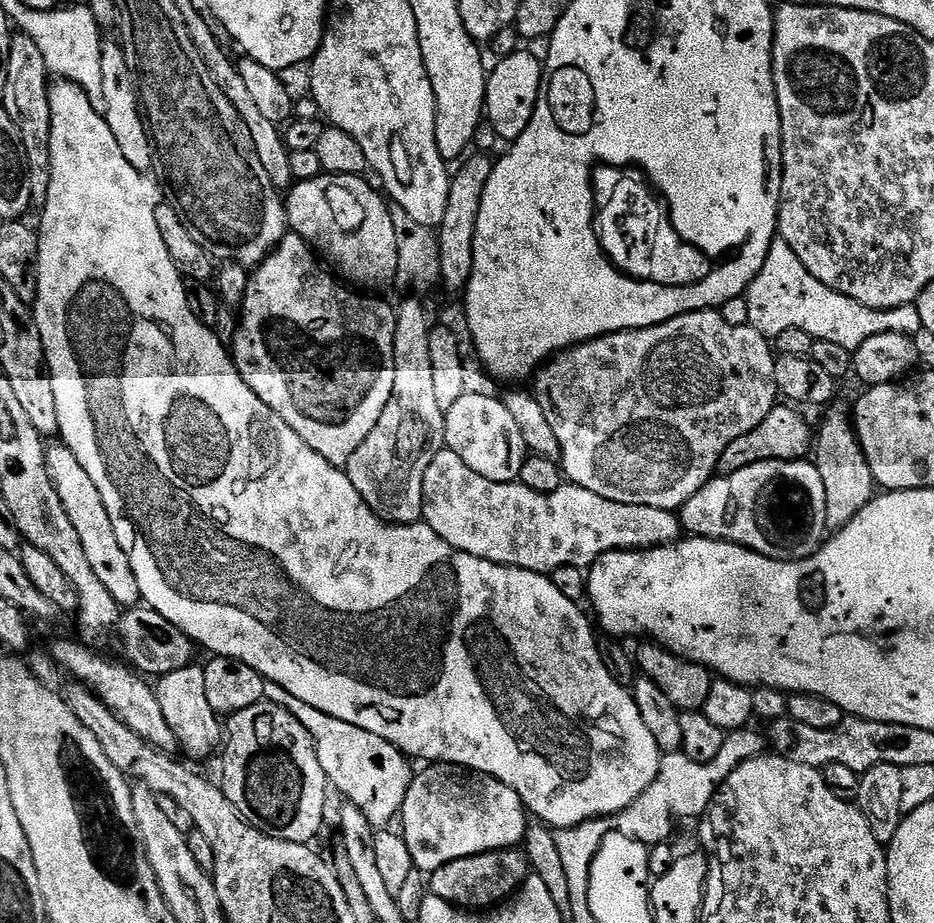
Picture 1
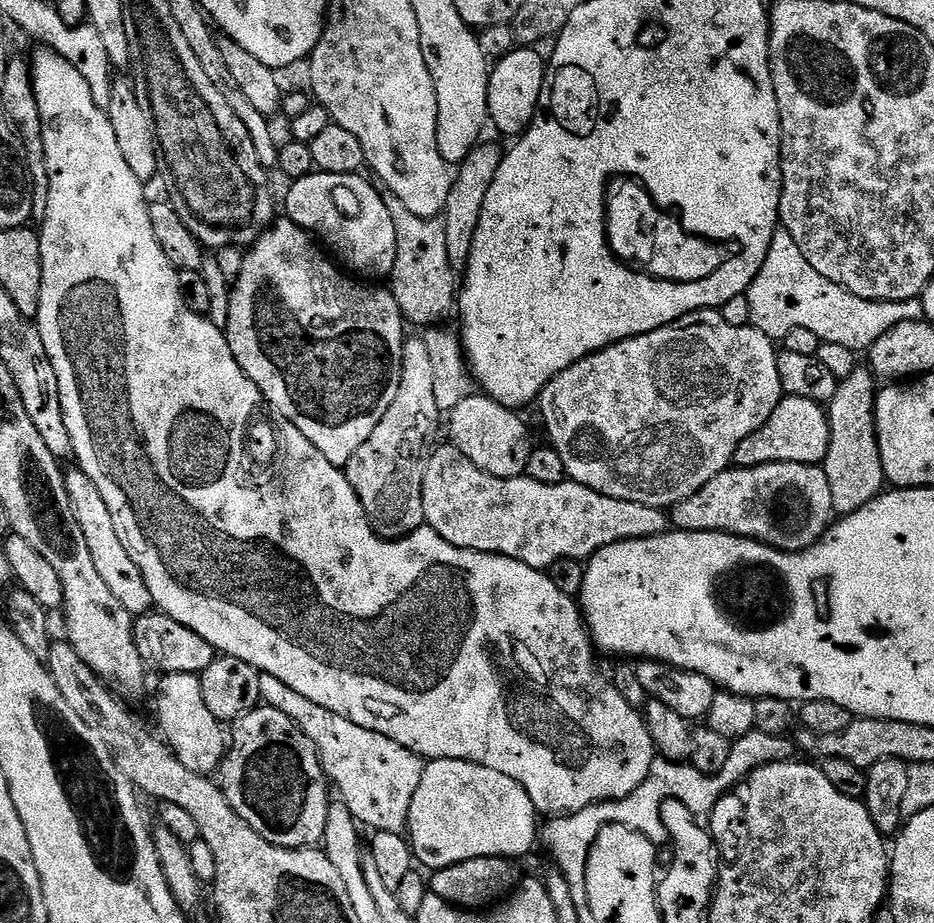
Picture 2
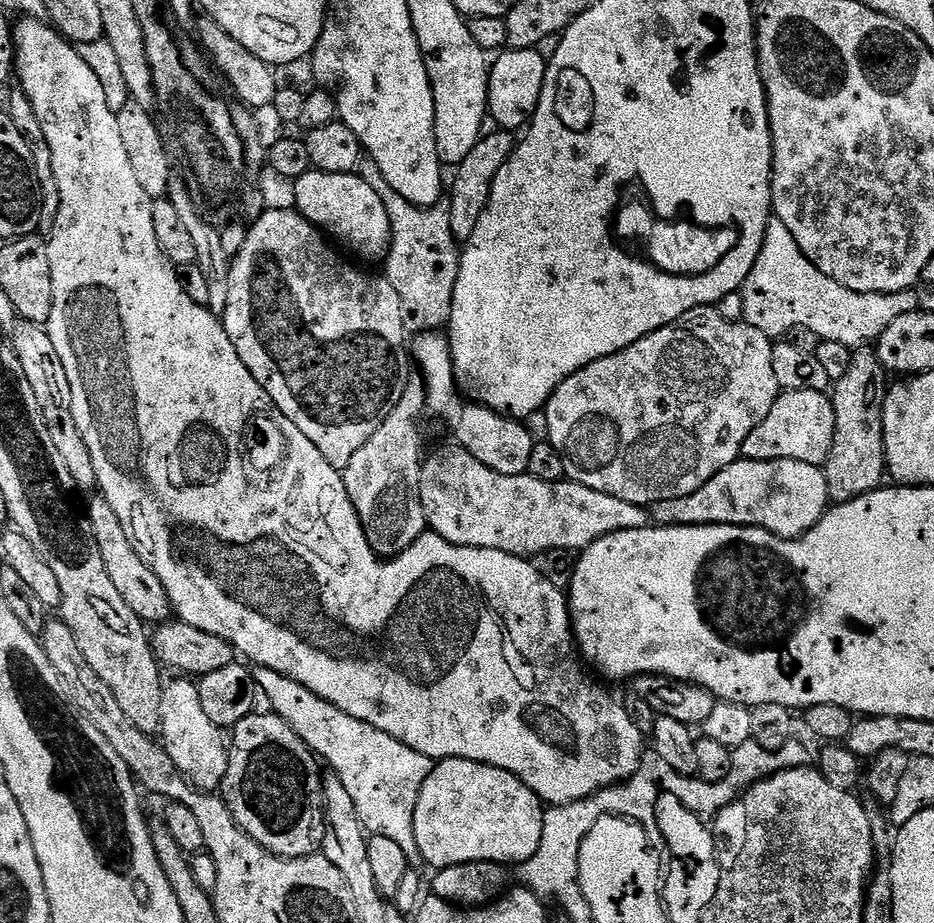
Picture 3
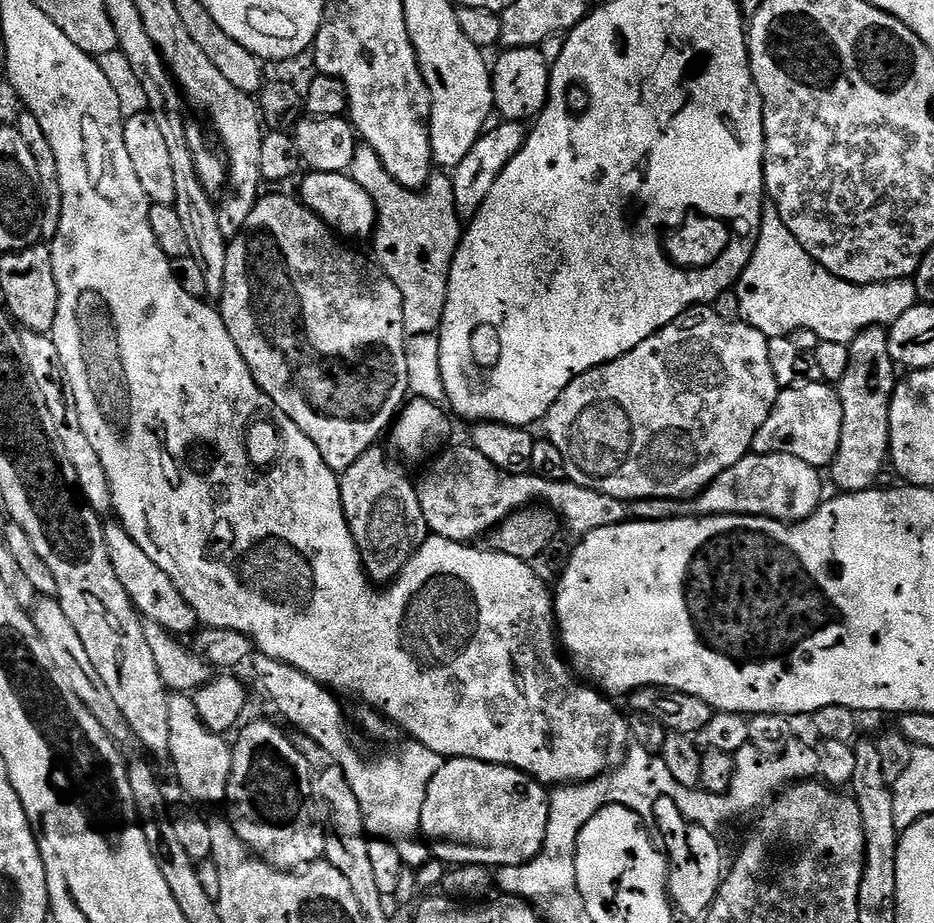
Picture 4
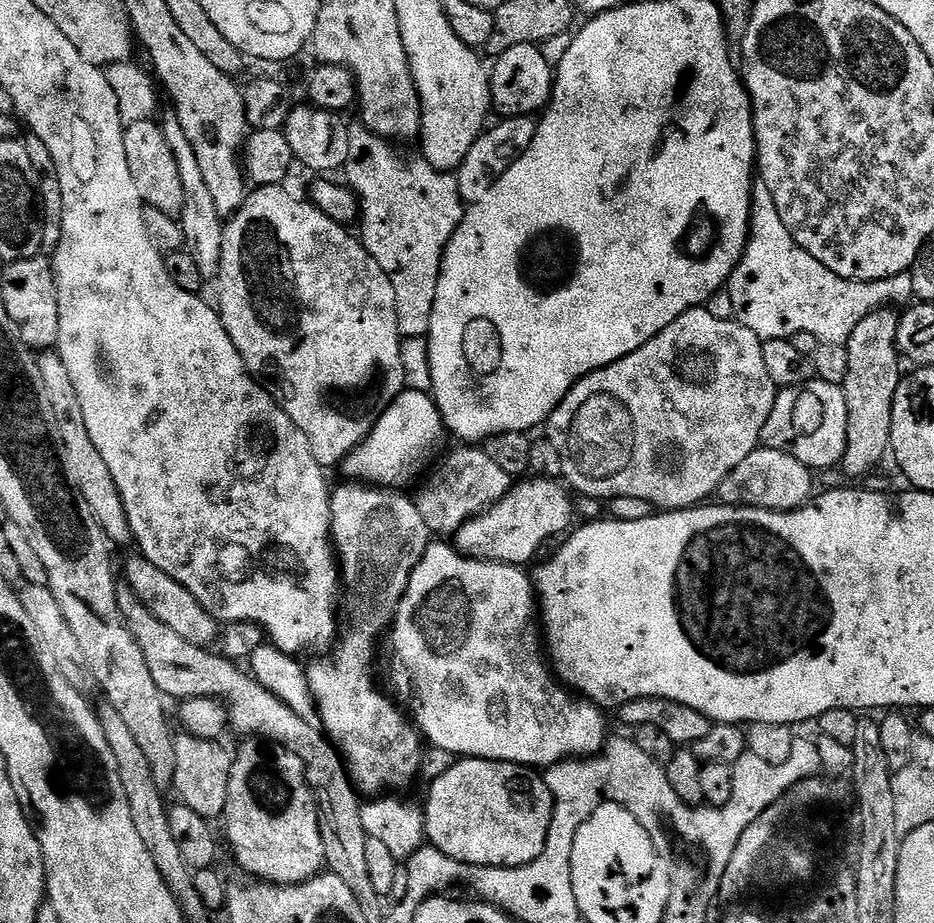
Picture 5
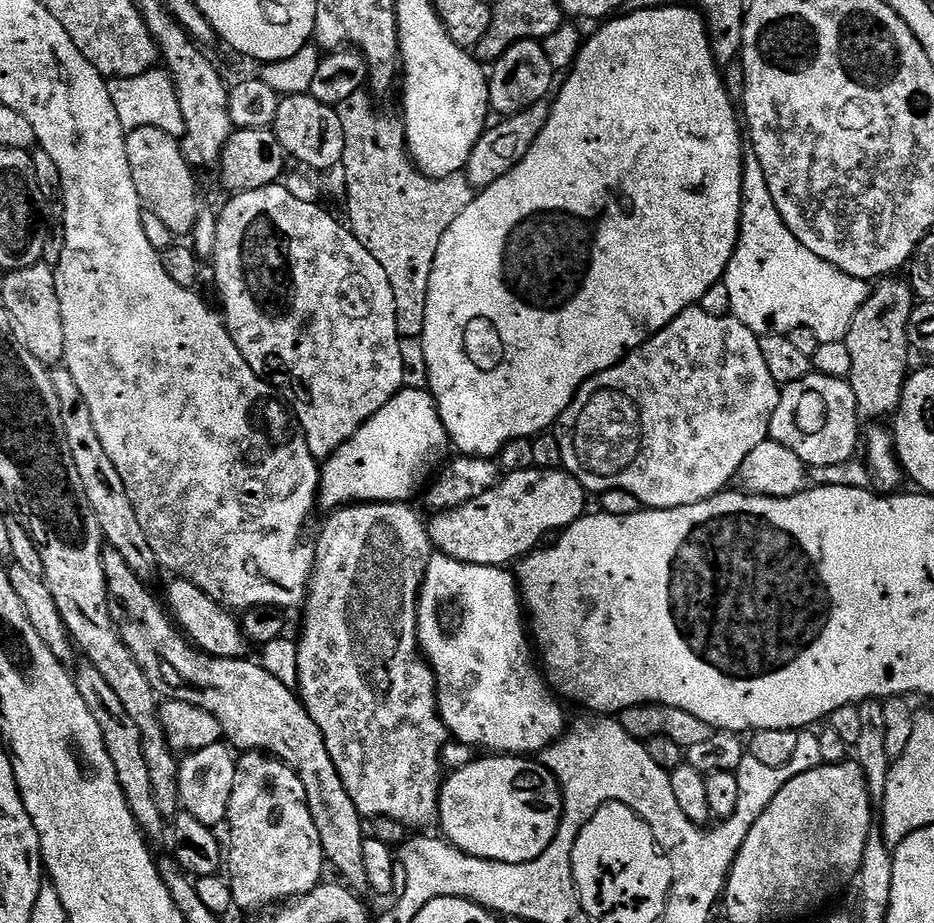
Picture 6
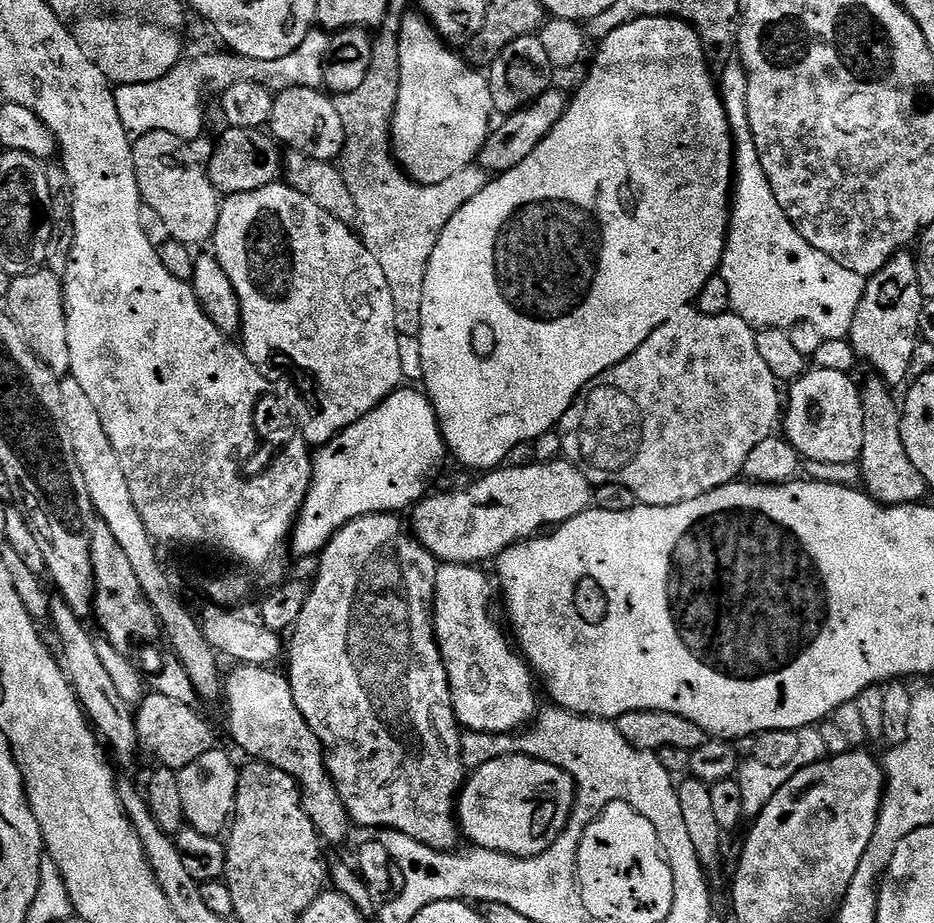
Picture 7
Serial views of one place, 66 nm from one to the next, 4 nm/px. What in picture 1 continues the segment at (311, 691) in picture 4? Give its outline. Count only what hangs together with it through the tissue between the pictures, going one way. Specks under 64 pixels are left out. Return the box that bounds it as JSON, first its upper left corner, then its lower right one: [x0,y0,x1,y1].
[263,681,415,828]

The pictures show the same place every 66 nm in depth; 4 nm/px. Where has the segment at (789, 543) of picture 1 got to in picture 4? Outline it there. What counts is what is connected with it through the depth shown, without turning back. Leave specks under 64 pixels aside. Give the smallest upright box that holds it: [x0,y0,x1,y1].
[628,454,825,522]

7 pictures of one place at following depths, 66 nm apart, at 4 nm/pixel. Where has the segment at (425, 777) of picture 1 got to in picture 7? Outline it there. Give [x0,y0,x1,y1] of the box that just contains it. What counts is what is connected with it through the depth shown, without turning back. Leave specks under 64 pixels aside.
[456,755,576,856]

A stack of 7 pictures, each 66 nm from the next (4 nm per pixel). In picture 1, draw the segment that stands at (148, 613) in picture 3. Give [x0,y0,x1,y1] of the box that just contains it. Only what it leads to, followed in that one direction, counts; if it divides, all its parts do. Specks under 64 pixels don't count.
[46,442,141,608]

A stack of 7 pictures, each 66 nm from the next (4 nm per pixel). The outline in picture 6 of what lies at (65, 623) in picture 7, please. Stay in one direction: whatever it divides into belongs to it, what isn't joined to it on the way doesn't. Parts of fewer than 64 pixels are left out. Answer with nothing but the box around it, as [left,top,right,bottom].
[74,663,166,841]

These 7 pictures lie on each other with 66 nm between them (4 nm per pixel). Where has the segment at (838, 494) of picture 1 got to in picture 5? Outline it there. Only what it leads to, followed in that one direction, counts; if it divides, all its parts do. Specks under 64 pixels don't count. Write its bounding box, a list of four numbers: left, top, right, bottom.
[842,307,902,476]

